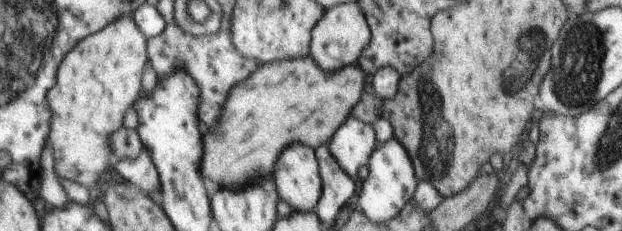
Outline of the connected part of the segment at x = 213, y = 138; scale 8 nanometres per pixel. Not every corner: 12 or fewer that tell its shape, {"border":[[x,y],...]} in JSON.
{"border":[[311,55],[265,63],[203,139],[203,177],[273,178],[328,145],[368,78]]}

